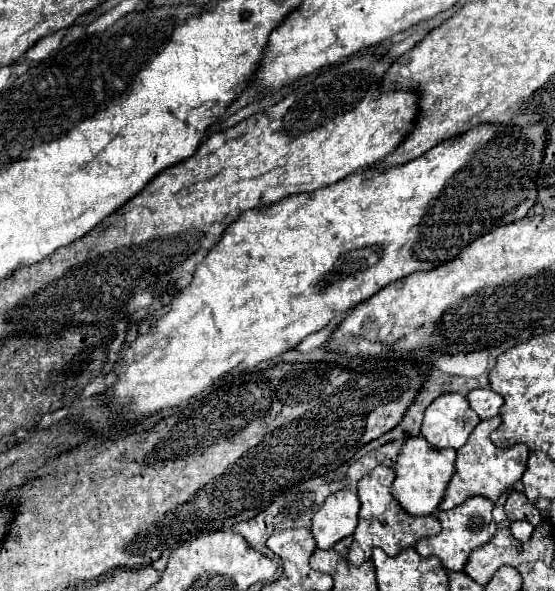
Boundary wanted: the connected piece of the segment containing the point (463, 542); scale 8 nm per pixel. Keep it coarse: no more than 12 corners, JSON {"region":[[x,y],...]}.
{"region":[[468,497],[440,511],[442,531],[420,539],[422,557],[462,571],[496,531],[494,503]]}

